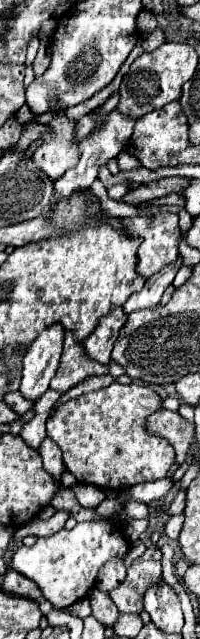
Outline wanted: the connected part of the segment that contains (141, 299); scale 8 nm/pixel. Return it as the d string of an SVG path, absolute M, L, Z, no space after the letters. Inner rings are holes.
M176 262L174 266L164 268L162 274L156 274L156 276L152 276L150 280L146 280L142 292L132 294L132 296L128 298L128 302L122 306L124 314L128 316L128 314L132 314L132 312L136 312L136 310L156 306L156 304L160 302L160 298L162 298L162 292L166 290L166 286L172 284L172 280L174 280L174 276L176 276L176 266L180 266L180 262Z

